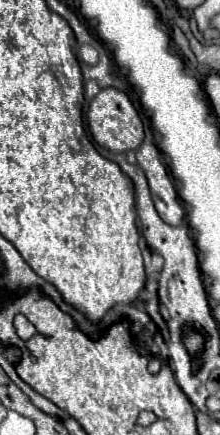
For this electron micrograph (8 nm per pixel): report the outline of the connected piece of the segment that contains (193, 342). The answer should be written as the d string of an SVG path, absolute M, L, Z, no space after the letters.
M187 332L185 338L183 338L183 344L187 346L187 350L191 354L197 354L197 352L203 350L203 336L197 334L197 332Z

